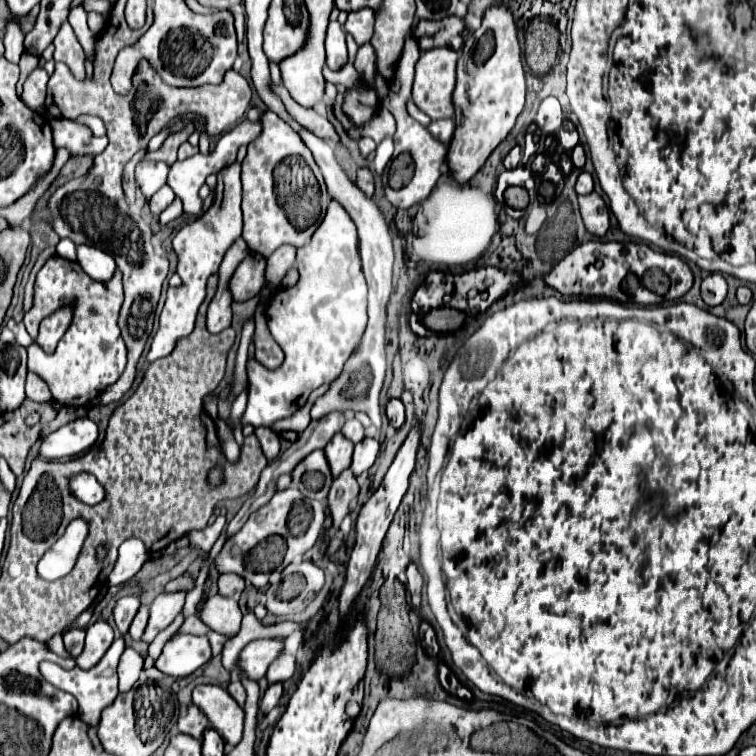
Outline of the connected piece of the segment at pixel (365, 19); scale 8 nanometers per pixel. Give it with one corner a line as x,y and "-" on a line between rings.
371,9
351,11
343,25
345,33
349,33
357,45
371,41
371,27
375,27
375,13

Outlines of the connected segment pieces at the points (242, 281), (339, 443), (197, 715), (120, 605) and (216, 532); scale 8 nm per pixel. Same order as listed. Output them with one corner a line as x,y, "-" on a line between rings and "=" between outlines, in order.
255,253
247,255
241,261
241,265
231,277
231,295
235,301
247,301
259,295
265,286
271,287
265,279
265,267
267,267
267,259
=
335,433
335,437
327,443
325,455
333,477
337,477
345,467
351,465
351,451
353,451
353,443
341,433
=
189,705
187,715
178,719
177,728
180,733
189,733
195,739
203,739
203,731
209,729
209,723
207,723
207,717
196,705
=
135,593
135,595
127,595
127,597
121,597
113,609
113,616
117,628
122,635
125,635
130,627
130,624
135,617
137,611
141,607
141,593
=
219,515
213,525
207,525
207,527
201,529
201,531
189,531
187,537
191,539
191,545
197,545
197,547
201,547
205,553
209,553
209,549
213,547
213,543
217,541
217,537
221,535
223,527
225,527
225,517

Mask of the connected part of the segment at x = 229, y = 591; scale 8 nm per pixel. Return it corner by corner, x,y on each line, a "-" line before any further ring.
223,573
223,575
219,575
217,585
219,585
219,595
233,597
233,599
237,599
237,597
245,591
245,583
243,583
243,579
239,579
239,575
231,575
231,573

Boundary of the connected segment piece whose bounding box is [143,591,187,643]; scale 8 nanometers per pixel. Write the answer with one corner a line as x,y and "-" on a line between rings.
175,591
175,593
161,593
153,603
151,603
151,617
149,625
145,629
143,641
151,643
163,629
167,629
173,619
181,613
185,605
185,595
187,591

